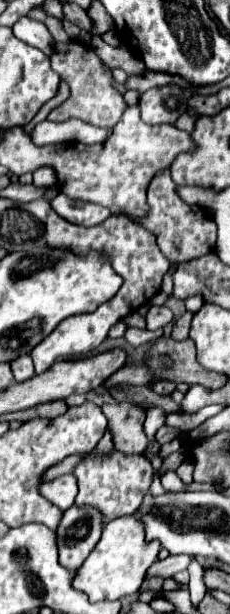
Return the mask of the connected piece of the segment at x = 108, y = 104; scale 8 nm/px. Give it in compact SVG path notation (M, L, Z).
M79 41L67 45L59 43L55 55L51 57L51 67L55 73L59 73L63 81L69 83L71 97L49 113L49 121L65 121L69 117L77 117L96 127L114 127L117 124L127 105L123 101L123 95L111 87L111 73L103 71L101 59L95 55L91 47Z

